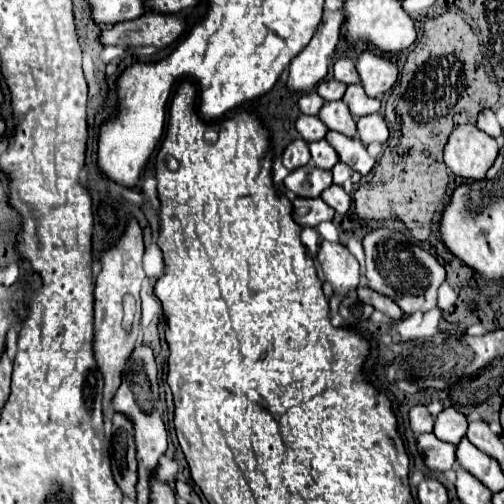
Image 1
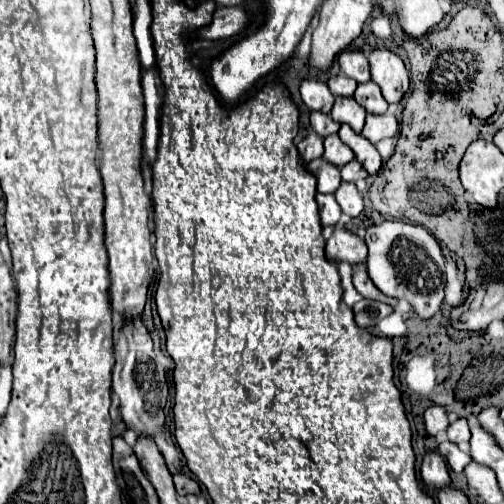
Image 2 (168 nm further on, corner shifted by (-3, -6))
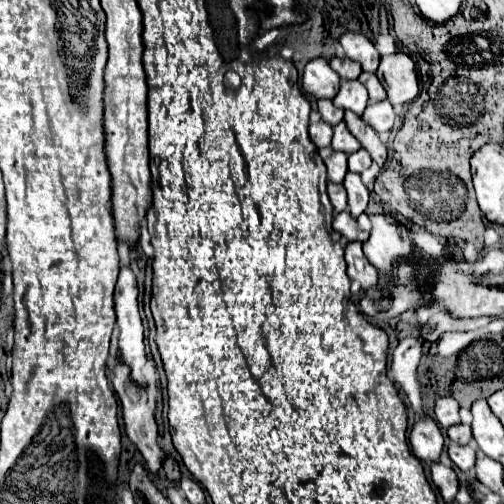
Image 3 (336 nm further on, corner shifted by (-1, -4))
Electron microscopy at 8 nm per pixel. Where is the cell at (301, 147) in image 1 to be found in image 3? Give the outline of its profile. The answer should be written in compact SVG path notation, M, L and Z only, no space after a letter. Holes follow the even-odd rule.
M323 119L319 123L309 125L309 135L317 147L329 147L333 137L333 127L329 127Z

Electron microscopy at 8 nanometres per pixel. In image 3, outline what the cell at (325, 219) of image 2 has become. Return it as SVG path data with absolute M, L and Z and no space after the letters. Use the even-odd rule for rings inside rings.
M329 181L327 191L329 191L329 199L331 199L331 203L333 203L335 213L345 211L345 209L347 209L347 193L345 193L345 187L343 187L343 185L333 185L333 183Z

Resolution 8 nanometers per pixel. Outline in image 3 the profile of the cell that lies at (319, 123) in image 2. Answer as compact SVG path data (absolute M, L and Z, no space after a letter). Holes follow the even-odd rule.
M319 99L319 113L329 125L337 125L343 121L343 109L337 109L331 99Z

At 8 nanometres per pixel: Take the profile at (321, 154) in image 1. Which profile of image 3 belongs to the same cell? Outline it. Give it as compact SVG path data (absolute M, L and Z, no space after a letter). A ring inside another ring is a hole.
M341 121L339 125L335 125L335 135L333 135L333 143L331 143L331 147L337 149L337 151L355 153L355 151L361 147L361 143L349 133L345 121Z

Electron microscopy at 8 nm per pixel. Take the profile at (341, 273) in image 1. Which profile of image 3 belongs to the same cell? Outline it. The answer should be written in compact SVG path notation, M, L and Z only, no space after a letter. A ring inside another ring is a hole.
M343 211L343 213L337 213L337 215L335 215L335 219L333 219L333 229L339 231L347 241L361 241L361 243L363 243L363 241L369 237L369 233L363 231L363 229L357 225L355 217L353 217L349 211Z

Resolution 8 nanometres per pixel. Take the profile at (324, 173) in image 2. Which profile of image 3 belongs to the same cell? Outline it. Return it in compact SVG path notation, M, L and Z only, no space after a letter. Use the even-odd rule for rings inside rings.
M325 147L325 149L319 149L319 155L323 157L323 161L327 165L329 181L343 183L343 177L347 173L347 153L341 153L341 151L335 151L331 147Z

